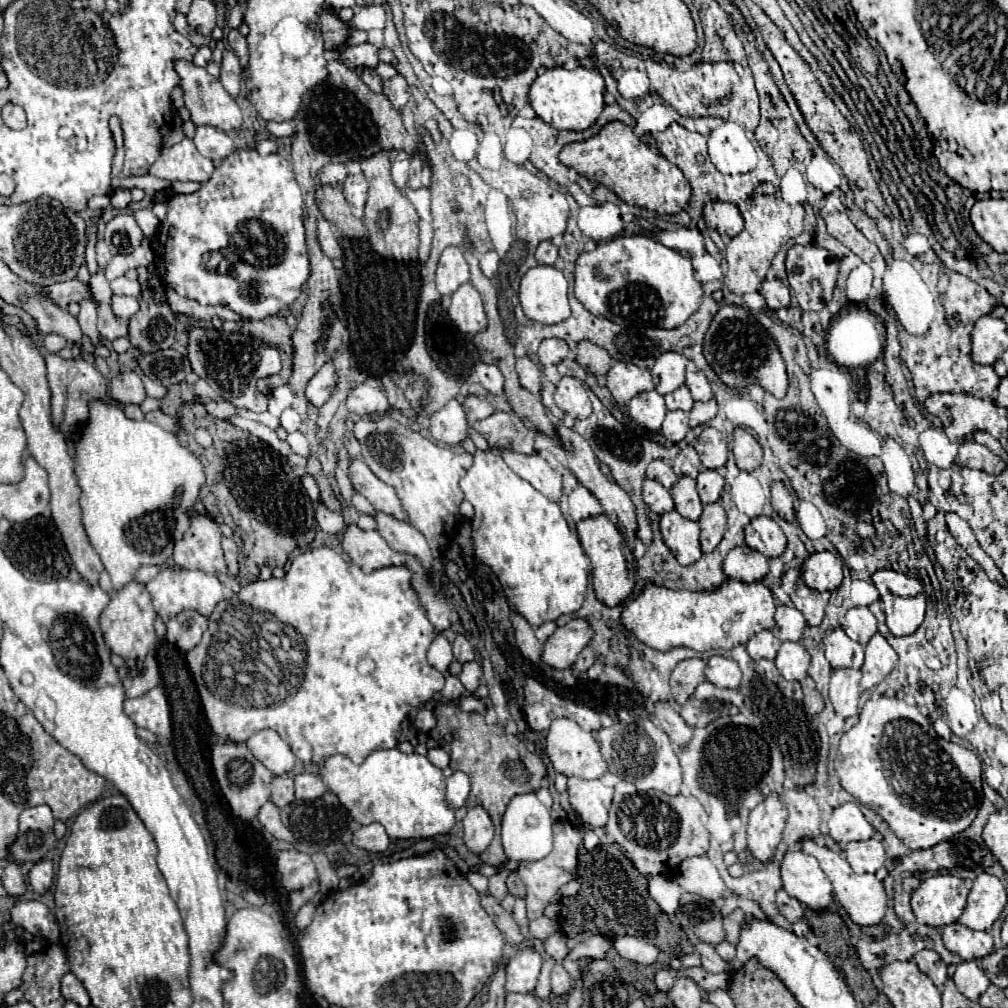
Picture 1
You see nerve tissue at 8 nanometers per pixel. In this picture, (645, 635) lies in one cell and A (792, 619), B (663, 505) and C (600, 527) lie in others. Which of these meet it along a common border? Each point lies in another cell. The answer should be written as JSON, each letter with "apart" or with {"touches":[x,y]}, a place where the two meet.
{"A":{"touches":[773,617]},"B":"apart","C":{"touches":[625,602]}}

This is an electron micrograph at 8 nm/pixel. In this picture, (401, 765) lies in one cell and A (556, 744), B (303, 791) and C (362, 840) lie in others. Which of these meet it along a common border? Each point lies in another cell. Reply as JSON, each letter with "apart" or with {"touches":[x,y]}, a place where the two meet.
{"A":"apart","B":{"touches":[322,780]},"C":{"touches":[381,825]}}

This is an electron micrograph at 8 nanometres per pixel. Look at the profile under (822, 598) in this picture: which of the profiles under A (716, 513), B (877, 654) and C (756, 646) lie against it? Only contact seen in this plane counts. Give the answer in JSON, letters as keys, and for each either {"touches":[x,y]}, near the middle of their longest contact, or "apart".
{"A":"apart","B":"apart","C":"apart"}

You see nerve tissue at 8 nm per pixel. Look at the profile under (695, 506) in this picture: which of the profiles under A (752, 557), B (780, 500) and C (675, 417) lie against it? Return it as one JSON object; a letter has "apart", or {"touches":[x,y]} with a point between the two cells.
{"A":"apart","B":"apart","C":"apart"}

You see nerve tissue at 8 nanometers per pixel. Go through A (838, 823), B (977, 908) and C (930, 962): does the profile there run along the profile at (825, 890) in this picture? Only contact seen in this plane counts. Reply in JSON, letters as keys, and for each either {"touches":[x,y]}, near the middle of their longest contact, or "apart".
{"A":"apart","B":"apart","C":"apart"}

